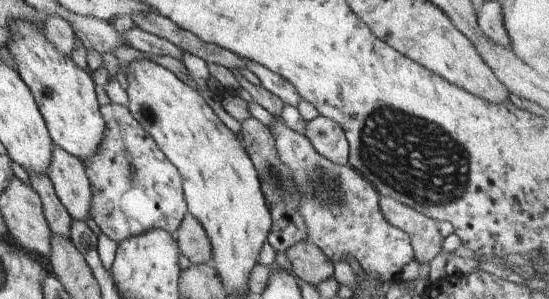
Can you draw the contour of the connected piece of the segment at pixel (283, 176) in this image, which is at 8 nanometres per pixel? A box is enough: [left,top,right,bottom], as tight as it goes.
[239,117,308,253]

